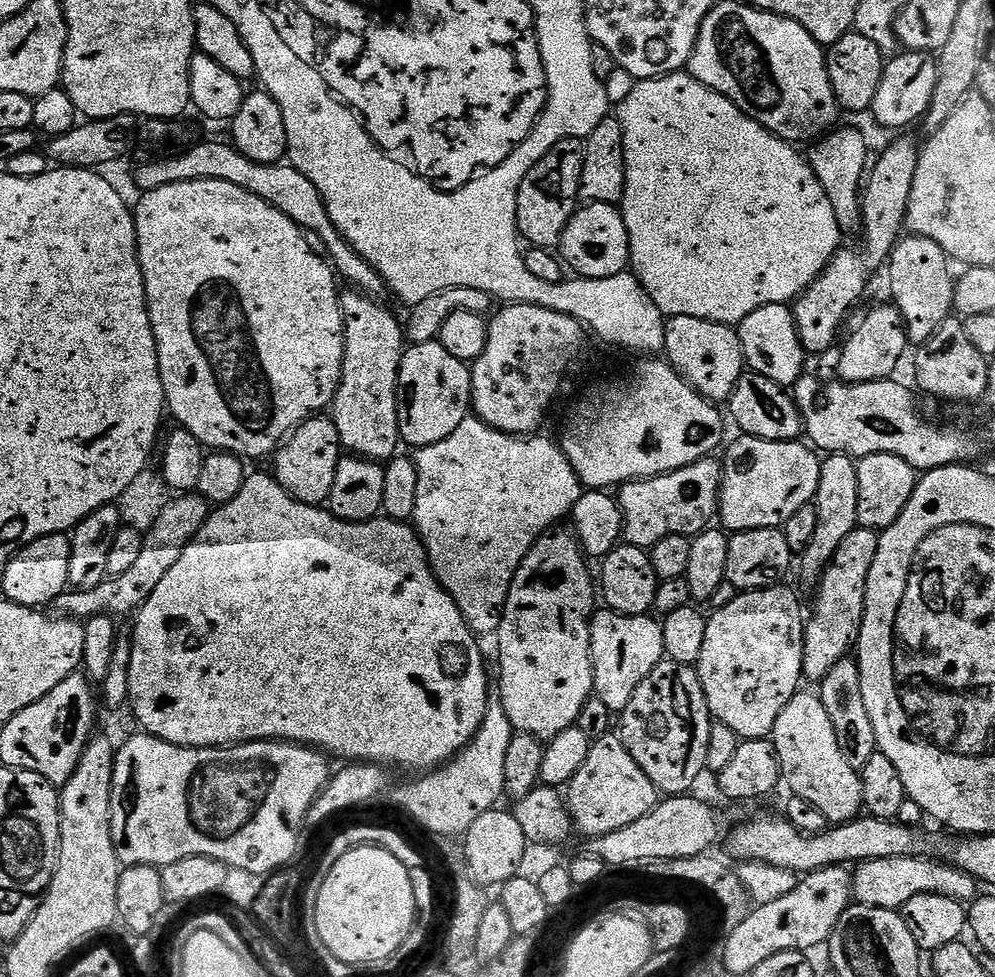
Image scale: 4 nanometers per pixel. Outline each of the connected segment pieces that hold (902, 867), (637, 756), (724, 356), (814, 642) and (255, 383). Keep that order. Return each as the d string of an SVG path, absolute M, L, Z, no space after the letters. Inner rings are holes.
M926 856L874 858L855 865L852 872L852 894L855 903L900 910L906 902L910 902L910 898L918 898L918 894L942 894L946 898L971 902L978 895L978 881L970 874L958 870L955 864Z
M665 658L646 674L642 686L634 690L634 698L619 713L618 735L657 793L665 797L682 796L691 793L696 779L705 775L706 746L713 723L695 667Z
M673 316L666 323L664 352L672 369L695 392L713 402L731 401L738 378L746 371L740 334L735 327L693 316Z
M856 527L846 535L842 544L838 546L837 553L828 564L828 568L821 577L818 587L815 589L816 605L807 617L804 626L804 680L818 682L826 678L831 667L839 660L845 659L853 651L856 640L862 630L862 614L866 610L866 578L870 578L870 566L874 566L874 554L878 554L878 542L880 541L877 529Z
M217 180L174 182L170 186L145 192L139 198L141 200L134 204L136 249L146 286L148 313L156 339L164 402L171 419L173 416L179 427L190 430L190 434L194 434L194 438L198 438L205 449L233 452L241 458L271 457L300 425L323 413L331 405L340 385L344 361L344 315L340 309L341 289L336 288L338 277L331 263L308 245L309 237L293 220L286 218L286 214L282 214L274 206L262 202L262 198L242 190L242 186Z

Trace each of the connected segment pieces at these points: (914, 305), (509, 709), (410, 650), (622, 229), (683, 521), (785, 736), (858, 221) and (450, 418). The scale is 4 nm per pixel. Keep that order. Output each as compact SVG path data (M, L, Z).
M915 234L905 235L899 239L892 255L886 261L888 268L888 284L892 287L891 303L902 314L904 326L908 330L909 341L919 346L929 340L953 315L954 290L956 280L954 272L948 269L950 257L938 246L938 242L930 242L930 238L922 238Z
M549 530L536 541L514 574L510 594L504 603L500 630L494 640L500 643L500 689L498 695L516 732L525 732L547 742L573 727L582 706L593 695L592 617L598 604L594 572L588 569L580 541L571 531Z
M256 472L253 476L252 473L245 475L242 490L238 490L238 494L234 494L234 498L230 498L230 502L219 505L209 515L202 530L198 530L196 537L182 550L182 558L178 558L178 563L162 577L162 583L154 590L154 594L150 594L150 598L146 598L146 602L140 607L139 612L135 613L135 620L136 629L132 628L130 632L133 646L129 670L128 704L130 711L132 710L133 714L136 715L137 722L144 727L141 729L147 735L157 736L158 739L177 744L180 748L223 748L234 744L249 744L251 740L287 740L294 744L309 745L325 754L331 754L333 757L335 757L334 755L345 756L345 761L348 762L367 762L381 766L393 764L396 768L413 768L416 774L420 774L425 770L435 770L441 765L445 765L456 753L463 750L474 738L479 727L482 726L483 716L486 714L490 690L488 690L488 672L484 669L484 656L480 653L481 641L466 622L462 610L458 610L452 595L436 580L424 549L424 542L420 539L420 533L416 531L415 527L402 520L389 520L387 518L364 520L360 524L343 520L329 512L327 507L298 502L277 482L275 475L269 473L268 476L264 472Z
M590 203L577 207L560 238L558 252L577 277L614 278L614 274L622 274L630 264L630 234L619 207Z
M715 455L704 456L685 468L667 472L664 476L652 476L649 480L630 480L619 489L618 499L624 515L623 539L629 544L650 550L667 536L695 538L717 519L720 506L720 477L722 464Z
M801 690L786 702L782 714L778 714L778 722L774 722L770 739L778 750L783 783L792 787L792 796L801 796L806 802L818 806L833 825L845 824L861 815L864 799L859 771L842 758L830 714L826 714L826 706L822 706L815 691Z
M837 127L819 137L809 148L806 159L826 190L834 209L834 218L843 235L856 235L863 229L861 214L862 183L868 168L868 144L856 128Z
M439 339L405 347L404 357L398 370L398 426L400 438L412 450L419 450L426 446L434 446L434 442L442 442L442 438L450 438L458 426L470 414L472 406L472 369L465 361L454 358L446 346L440 344Z

